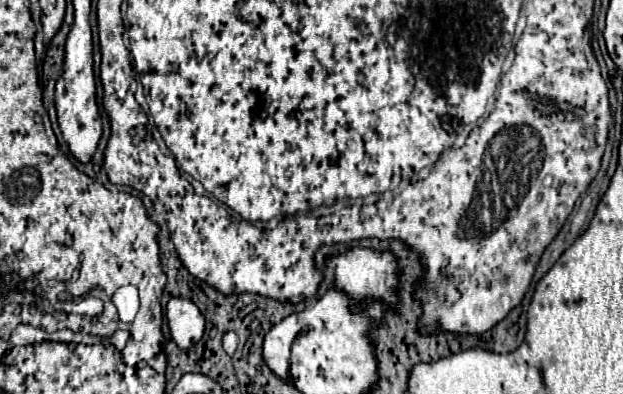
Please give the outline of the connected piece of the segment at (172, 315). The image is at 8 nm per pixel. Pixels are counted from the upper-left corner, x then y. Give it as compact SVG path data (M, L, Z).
M173 297L167 303L165 313L167 313L171 337L179 345L179 349L189 349L203 337L205 319L193 301Z

